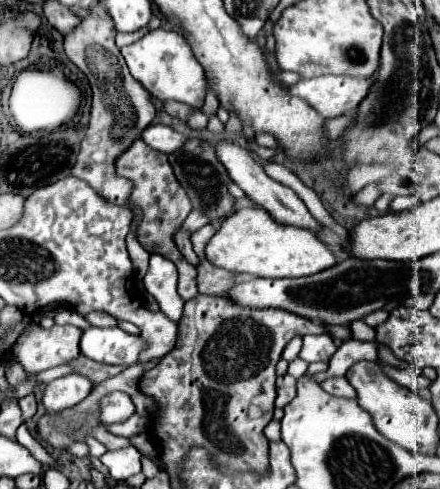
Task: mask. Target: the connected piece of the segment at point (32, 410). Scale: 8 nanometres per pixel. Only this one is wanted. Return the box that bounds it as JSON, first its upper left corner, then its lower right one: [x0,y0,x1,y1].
[20,394,38,422]

